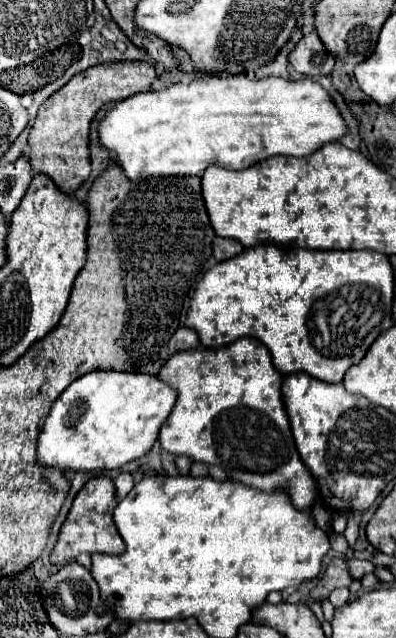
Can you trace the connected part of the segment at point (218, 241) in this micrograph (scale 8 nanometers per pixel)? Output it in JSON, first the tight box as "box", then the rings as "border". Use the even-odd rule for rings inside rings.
{"box":[213,237,243,261],"border":[[[215,237],[213,241],[213,257],[217,261],[225,261],[231,259],[235,255],[239,255],[243,251],[243,245],[239,241],[233,239],[223,239],[223,237]]]}

